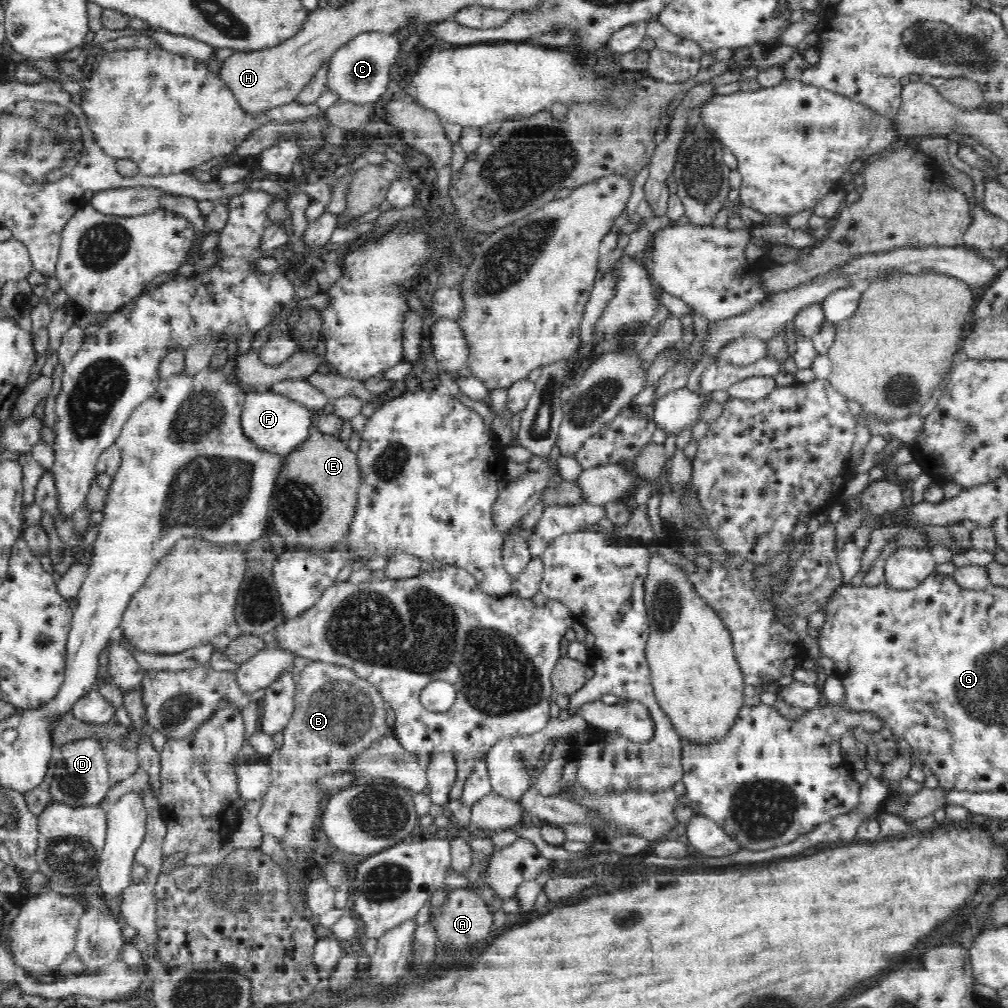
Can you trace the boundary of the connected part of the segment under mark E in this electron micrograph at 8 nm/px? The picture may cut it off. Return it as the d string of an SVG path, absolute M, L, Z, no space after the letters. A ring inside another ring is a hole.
M311 428L308 438L285 459L275 482L274 498L272 498L272 526L280 536L284 536L290 544L288 549L312 551L332 551L348 532L352 522L352 510L356 508L356 494L360 488L360 471L357 454L348 449L347 442L336 436L327 435Z

